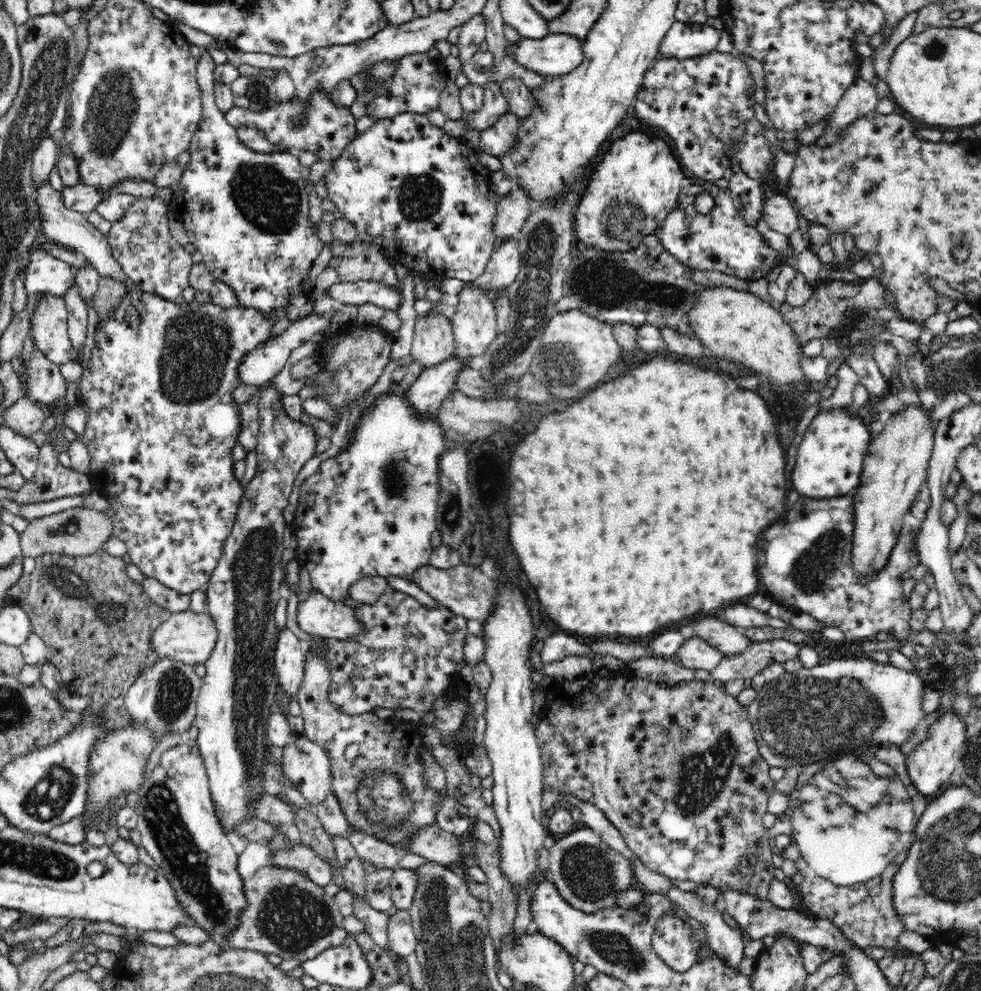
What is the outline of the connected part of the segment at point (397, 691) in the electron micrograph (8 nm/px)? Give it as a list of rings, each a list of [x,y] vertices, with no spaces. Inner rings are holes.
[[[392,588],[384,592],[374,604],[360,604],[355,609],[355,616],[365,625],[364,634],[360,638],[329,639],[331,645],[327,651],[321,651],[316,645],[310,648],[324,655],[330,663],[330,697],[339,712],[362,714],[373,711],[375,706],[393,710],[411,708],[419,713],[431,710],[435,700],[445,694],[445,686],[463,664],[464,642],[469,634],[466,619],[443,606],[426,608],[413,596]]]

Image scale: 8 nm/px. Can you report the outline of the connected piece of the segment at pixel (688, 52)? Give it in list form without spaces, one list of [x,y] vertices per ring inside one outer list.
[[[674,21],[662,40],[660,56],[687,59],[708,54],[716,50],[720,33],[713,26]]]

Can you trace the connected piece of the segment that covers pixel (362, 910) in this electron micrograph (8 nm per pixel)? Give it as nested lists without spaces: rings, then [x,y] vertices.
[[[354,897],[353,916],[364,924],[365,931],[378,947],[390,952],[387,935],[389,915]]]

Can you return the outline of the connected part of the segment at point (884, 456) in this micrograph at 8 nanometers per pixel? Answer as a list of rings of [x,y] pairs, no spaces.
[[[918,402],[918,404],[905,404],[902,410],[894,412],[894,414],[891,414],[887,419],[885,419],[882,431],[879,432],[868,445],[868,452],[866,453],[866,456],[864,456],[864,467],[860,487],[858,487],[855,491],[857,499],[854,502],[854,544],[852,544],[852,567],[854,567],[854,569],[856,569],[856,573],[860,573],[860,575],[875,573],[886,564],[888,555],[890,554],[894,544],[896,544],[896,539],[898,538],[900,530],[902,530],[904,514],[909,512],[912,501],[916,498],[922,484],[927,483],[927,470],[934,448],[934,440],[938,423],[938,420],[934,419],[932,415],[933,410],[931,410],[931,408],[927,408],[927,406],[924,406],[921,402]]]

